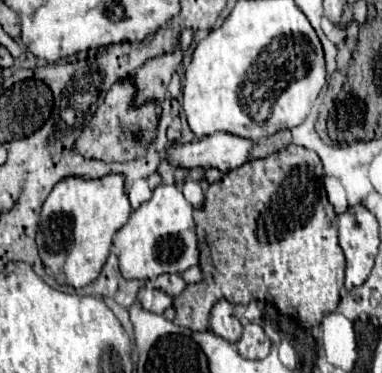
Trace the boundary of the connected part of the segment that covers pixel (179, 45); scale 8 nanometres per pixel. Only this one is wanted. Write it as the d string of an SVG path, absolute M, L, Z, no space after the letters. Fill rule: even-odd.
M185 31L179 41L173 45L169 53L157 55L155 59L149 59L139 67L135 73L135 83L137 83L137 93L135 93L135 103L147 103L147 101L157 101L161 103L167 95L167 85L171 81L171 75L179 69L183 53L193 41L193 31Z

